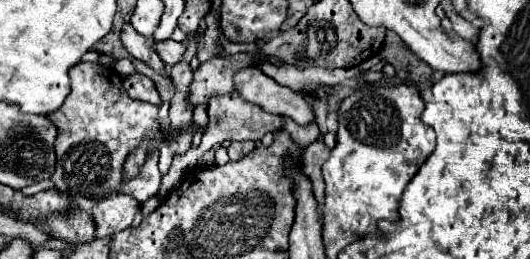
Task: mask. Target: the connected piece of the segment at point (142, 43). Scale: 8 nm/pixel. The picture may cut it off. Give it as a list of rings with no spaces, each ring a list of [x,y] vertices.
[[[125,22],[125,24],[123,24],[123,30],[121,30],[121,42],[123,42],[125,50],[127,50],[133,58],[145,60],[145,62],[151,64],[155,70],[163,72],[163,62],[161,62],[161,58],[155,54],[151,42],[145,40],[143,36],[139,36],[131,22]]]

